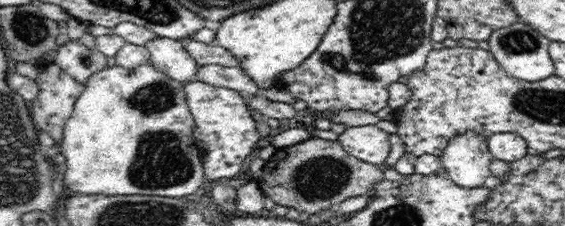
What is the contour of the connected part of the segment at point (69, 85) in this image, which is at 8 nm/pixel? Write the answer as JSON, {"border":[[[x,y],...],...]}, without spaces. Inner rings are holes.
{"border":[[[48,63],[47,67],[39,69],[39,72],[41,75],[36,83],[41,88],[41,93],[38,93],[33,101],[28,101],[28,109],[36,130],[49,133],[58,144],[62,142],[65,123],[71,117],[75,102],[79,96],[83,95],[86,85],[75,81],[54,63]]]}

